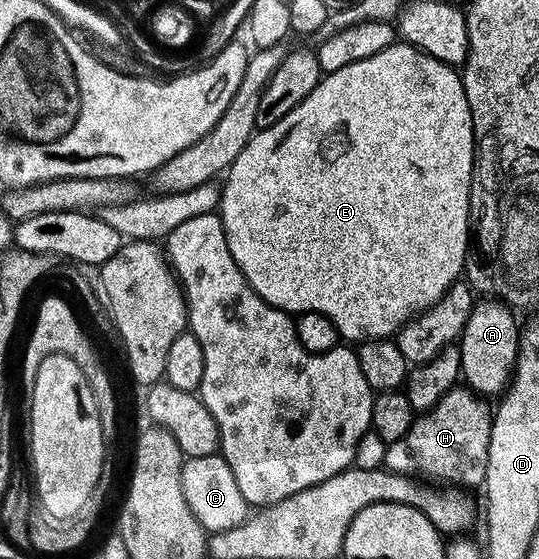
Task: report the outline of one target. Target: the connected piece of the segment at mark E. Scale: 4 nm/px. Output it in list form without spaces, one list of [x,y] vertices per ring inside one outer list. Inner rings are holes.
[[[394,44],[375,56],[367,56],[367,60],[325,74],[311,96],[291,108],[279,124],[257,130],[224,175],[219,213],[227,236],[227,248],[231,248],[235,264],[239,264],[251,288],[255,288],[267,304],[290,316],[319,312],[333,321],[338,335],[346,343],[360,344],[372,338],[393,338],[406,322],[412,322],[418,314],[433,307],[462,277],[467,266],[465,253],[469,246],[471,250],[469,189],[472,175],[473,121],[460,73],[448,62],[432,58],[416,46]]]

